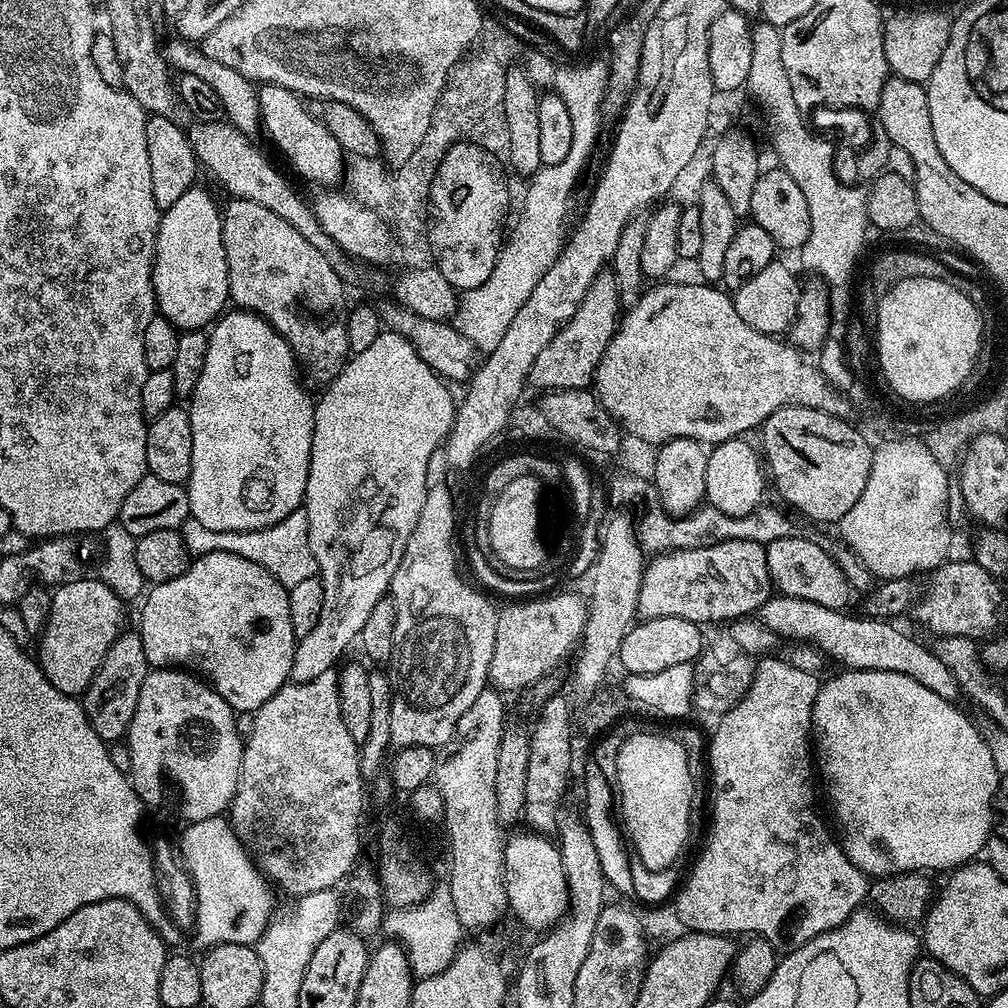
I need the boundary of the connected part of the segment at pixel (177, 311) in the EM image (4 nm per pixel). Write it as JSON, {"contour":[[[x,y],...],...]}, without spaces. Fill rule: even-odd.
{"contour":[[[200,187],[186,190],[186,194],[182,194],[174,206],[163,209],[156,231],[156,257],[152,263],[156,307],[159,315],[166,317],[178,330],[207,329],[225,311],[230,300],[222,208],[219,203],[216,205],[215,198],[206,189]]]}

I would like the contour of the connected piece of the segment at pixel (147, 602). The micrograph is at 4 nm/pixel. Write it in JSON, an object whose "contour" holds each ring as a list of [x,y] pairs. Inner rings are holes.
{"contour":[[[215,552],[214,554],[195,557],[189,563],[184,573],[172,581],[162,582],[161,584],[149,587],[146,595],[143,597],[142,603],[144,602],[144,605],[140,608],[140,628],[138,627],[138,635],[144,647],[144,653],[146,654],[149,665],[153,669],[179,669],[183,666],[185,669],[195,670],[201,677],[206,678],[207,683],[212,685],[212,689],[228,703],[233,712],[237,714],[243,714],[243,712],[248,712],[247,714],[256,713],[262,705],[270,702],[270,698],[274,698],[274,694],[278,694],[280,688],[283,688],[285,684],[289,683],[292,675],[292,663],[294,662],[298,639],[291,625],[288,593],[289,589],[285,588],[283,584],[280,584],[278,578],[274,578],[269,572],[262,570],[262,566],[258,566],[238,554]]]}

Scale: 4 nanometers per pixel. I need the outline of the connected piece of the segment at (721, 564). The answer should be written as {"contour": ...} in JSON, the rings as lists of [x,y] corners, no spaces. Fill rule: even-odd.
{"contour":[[[738,539],[700,545],[690,549],[676,549],[653,557],[645,565],[637,615],[647,620],[653,620],[656,617],[686,618],[687,621],[694,621],[701,626],[707,625],[706,622],[710,621],[731,622],[759,611],[759,608],[771,599],[773,588],[767,549],[763,544]]]}

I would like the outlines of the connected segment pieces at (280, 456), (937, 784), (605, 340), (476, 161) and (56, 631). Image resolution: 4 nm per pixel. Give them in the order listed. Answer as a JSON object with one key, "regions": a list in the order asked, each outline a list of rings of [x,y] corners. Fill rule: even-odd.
{"regions":[[[[228,310],[211,325],[208,332],[206,366],[202,366],[202,378],[198,378],[198,386],[192,391],[190,403],[187,405],[190,434],[192,435],[192,461],[190,462],[190,474],[186,481],[190,516],[191,519],[202,522],[206,530],[218,530],[219,532],[262,530],[282,522],[282,518],[286,518],[296,508],[303,505],[307,471],[310,470],[311,439],[314,438],[316,405],[314,396],[304,392],[303,386],[300,385],[300,380],[296,377],[296,368],[298,372],[298,361],[296,355],[292,353],[292,347],[273,330],[272,325],[263,316],[257,316],[255,312],[247,310]]],[[[844,670],[841,676],[825,679],[812,707],[812,730],[814,733],[814,756],[818,761],[818,772],[824,775],[828,783],[828,796],[832,799],[832,808],[837,812],[836,820],[840,823],[839,835],[842,837],[844,853],[869,878],[891,878],[910,872],[923,873],[924,868],[948,868],[955,870],[985,851],[988,835],[994,827],[992,820],[992,804],[997,803],[1000,791],[1001,769],[996,769],[996,756],[984,736],[972,725],[972,720],[953,701],[934,694],[934,690],[926,690],[914,682],[906,674],[894,674],[882,670]]],[[[611,270],[600,272],[594,278],[590,288],[586,290],[578,310],[574,310],[572,317],[556,331],[552,341],[542,350],[542,354],[538,354],[538,358],[534,358],[534,366],[532,367],[532,375],[530,377],[531,383],[533,385],[536,383],[540,390],[551,390],[554,392],[588,388],[593,383],[598,362],[602,358],[606,346],[612,340],[613,334],[616,332],[616,326],[621,315],[622,305],[618,282]]],[[[476,144],[456,147],[447,160],[436,168],[430,199],[430,223],[427,225],[428,238],[435,252],[435,266],[440,269],[442,277],[450,286],[461,293],[482,286],[486,278],[490,278],[490,270],[494,270],[500,249],[506,239],[505,216],[508,212],[507,179],[500,180],[496,173],[493,153],[479,148]]],[[[69,579],[52,592],[50,614],[38,637],[38,663],[48,681],[58,690],[62,690],[62,694],[80,698],[102,666],[110,646],[116,640],[118,630],[125,627],[123,624],[126,604],[101,579],[76,579]]]]}

